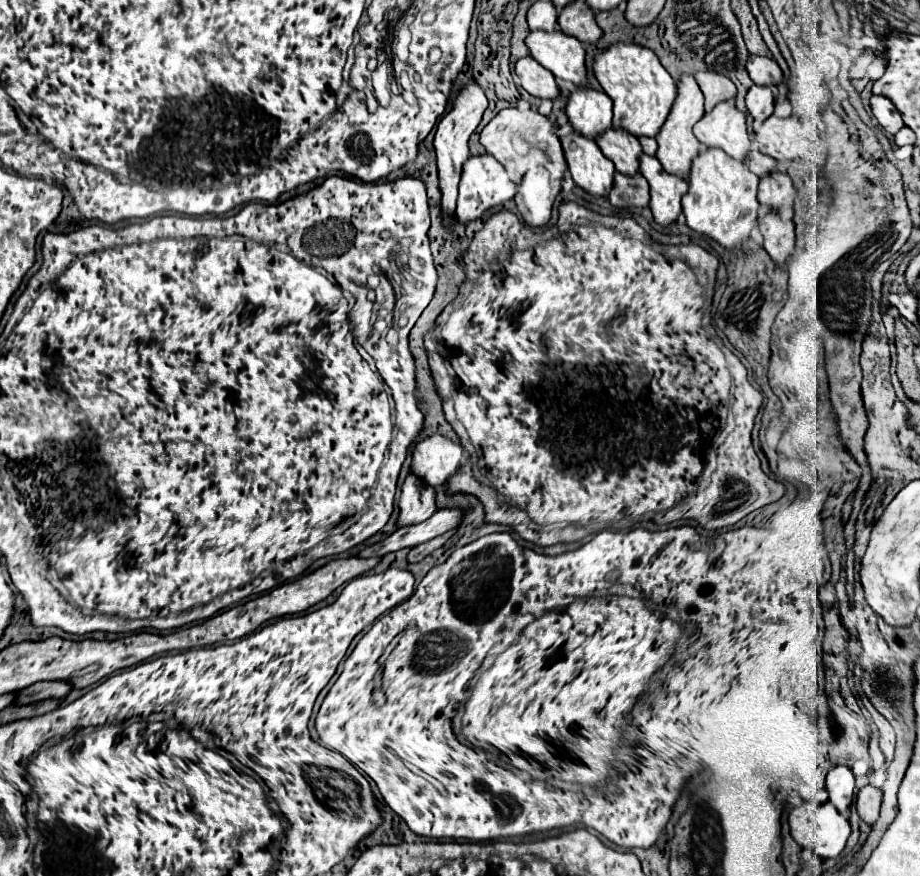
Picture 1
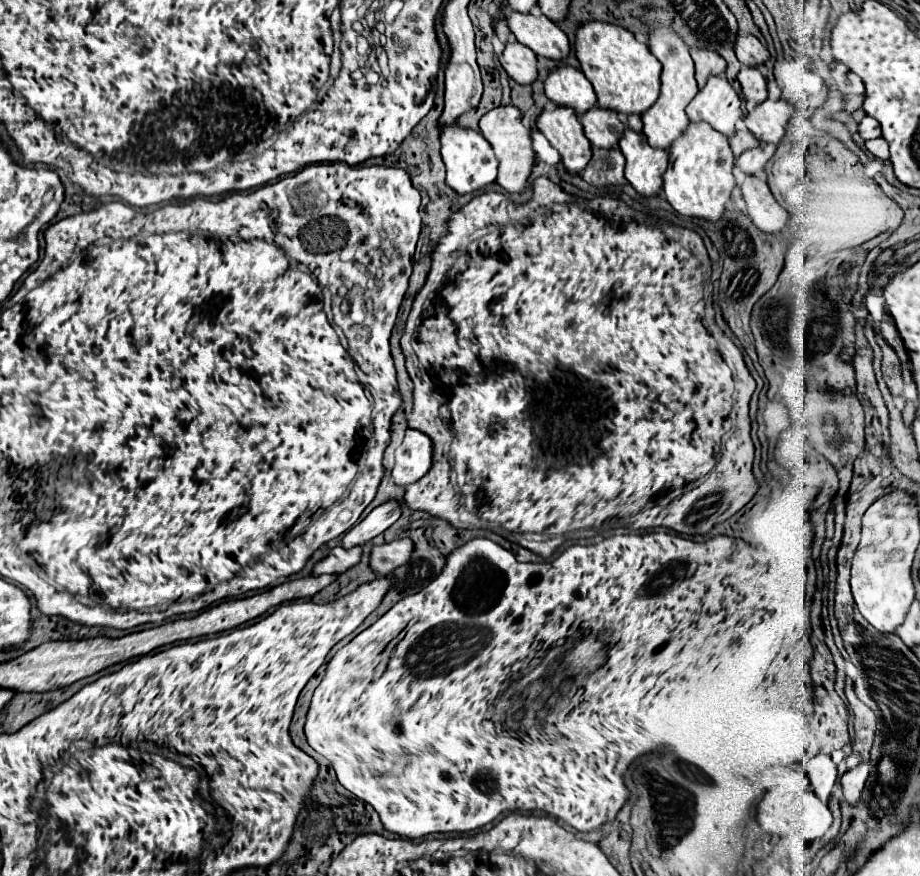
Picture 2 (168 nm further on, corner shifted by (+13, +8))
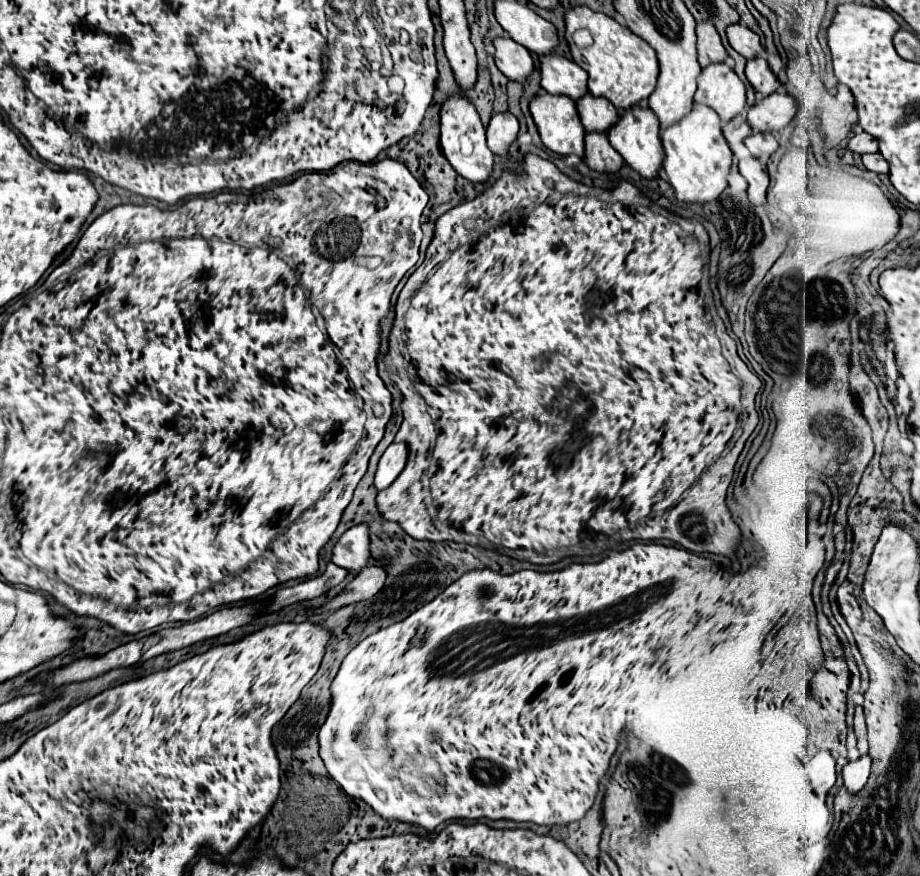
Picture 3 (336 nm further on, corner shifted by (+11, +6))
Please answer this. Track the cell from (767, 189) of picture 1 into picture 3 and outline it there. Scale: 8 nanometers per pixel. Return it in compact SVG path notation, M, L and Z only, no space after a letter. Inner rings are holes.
M753 133L745 139L745 145L749 147L753 157L759 157L761 161L767 161L777 149L777 139L775 139L773 133Z

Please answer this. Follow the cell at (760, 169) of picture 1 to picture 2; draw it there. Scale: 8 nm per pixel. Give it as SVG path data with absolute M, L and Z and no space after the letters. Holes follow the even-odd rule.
M743 121L737 123L737 131L735 131L735 135L729 139L729 143L731 143L733 155L737 155L737 157L739 157L741 151L747 151L747 149L757 147L757 139L753 137L753 133L749 133L749 131L745 129Z

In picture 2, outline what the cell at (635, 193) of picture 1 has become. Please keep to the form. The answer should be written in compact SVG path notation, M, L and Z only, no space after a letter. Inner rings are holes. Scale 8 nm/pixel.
M593 149L593 159L589 161L589 165L585 167L585 171L581 173L581 177L593 185L593 187L607 187L607 185L625 185L627 179L623 175L625 171L625 157L619 149L613 151L601 151L601 149Z

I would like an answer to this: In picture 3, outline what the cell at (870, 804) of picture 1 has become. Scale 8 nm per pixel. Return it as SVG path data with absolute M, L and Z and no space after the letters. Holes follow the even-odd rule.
M863 755L855 761L849 761L841 771L843 781L845 781L845 789L849 789L851 793L859 791L867 783L869 771L871 771L871 757L869 755Z

